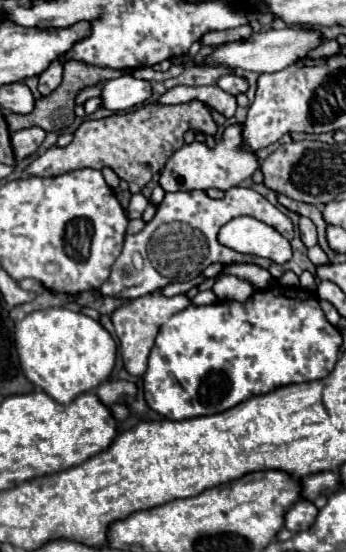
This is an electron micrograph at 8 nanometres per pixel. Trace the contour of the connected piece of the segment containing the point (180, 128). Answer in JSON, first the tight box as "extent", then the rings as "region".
{"extent":[27,100,217,192],"region":[[[201,100],[157,108],[155,104],[147,104],[135,112],[113,114],[101,120],[83,120],[67,148],[49,148],[27,168],[27,172],[33,176],[59,176],[81,168],[111,168],[129,184],[131,192],[139,192],[163,168],[169,156],[183,146],[183,134],[187,130],[203,130],[207,136],[217,134],[217,126]]]}

